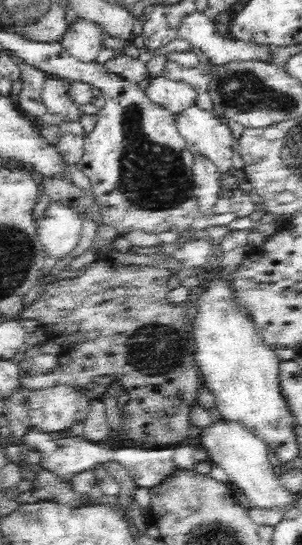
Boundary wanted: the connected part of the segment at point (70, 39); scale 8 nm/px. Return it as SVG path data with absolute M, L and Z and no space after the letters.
M77 19L66 28L59 41L69 54L79 62L93 62L101 48L104 34L95 23Z

